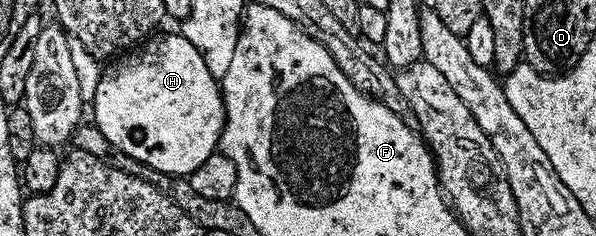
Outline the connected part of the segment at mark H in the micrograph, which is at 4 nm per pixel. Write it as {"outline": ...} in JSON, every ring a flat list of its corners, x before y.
{"outline":[[179,32,165,34,162,38,153,36,136,52,129,52,121,62,121,67,112,74,107,68,101,70,101,78,91,99,93,117,91,122,107,137,111,144,128,156,161,173,172,176,187,176,207,160,218,149,221,129,225,126,225,102,221,99,218,79,207,72,199,48,191,44]]}

